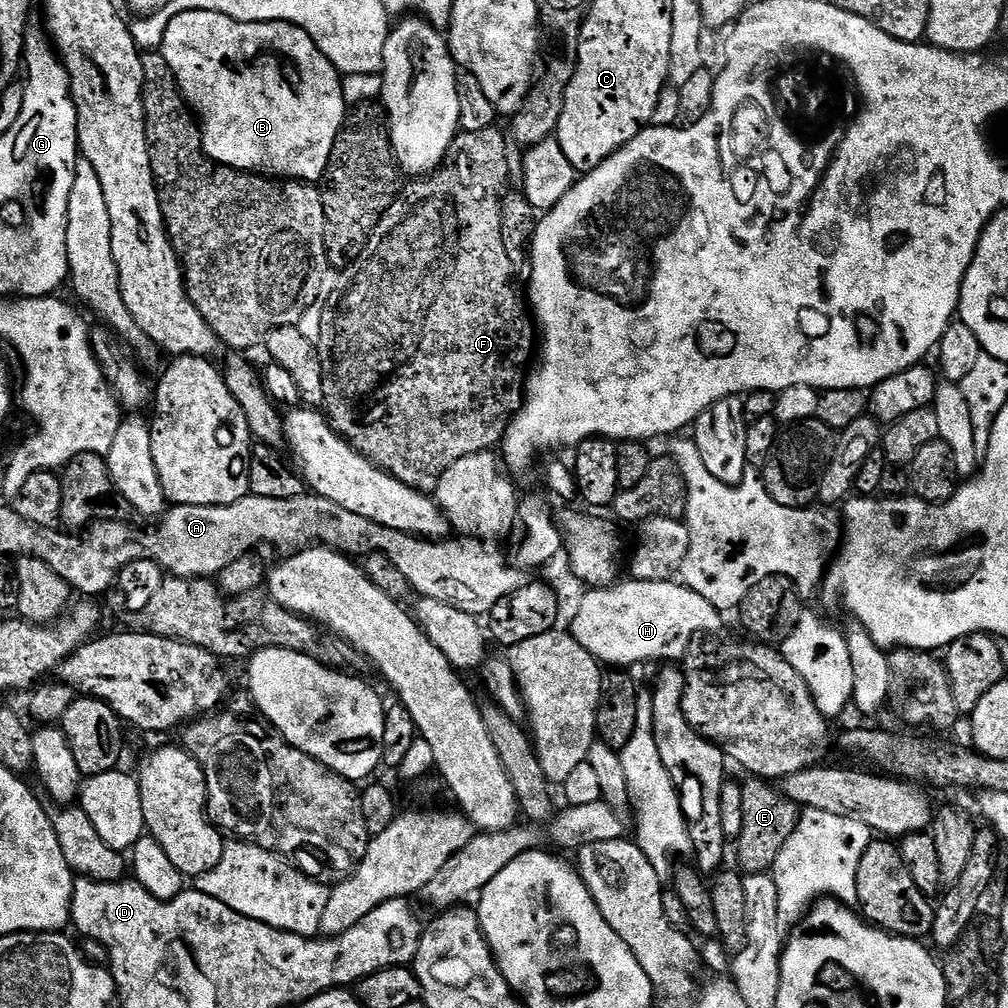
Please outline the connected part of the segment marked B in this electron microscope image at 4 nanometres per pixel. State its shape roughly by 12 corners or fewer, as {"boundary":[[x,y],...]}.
{"boundary":[[183,10],[166,58],[216,164],[320,182],[341,73],[305,28]]}

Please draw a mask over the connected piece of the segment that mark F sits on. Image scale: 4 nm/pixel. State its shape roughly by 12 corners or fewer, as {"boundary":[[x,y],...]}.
{"boundary":[[457,131],[319,321],[328,423],[435,493],[534,324],[508,144]]}

